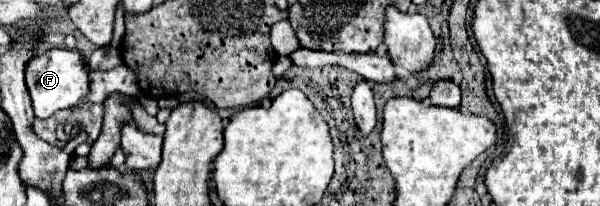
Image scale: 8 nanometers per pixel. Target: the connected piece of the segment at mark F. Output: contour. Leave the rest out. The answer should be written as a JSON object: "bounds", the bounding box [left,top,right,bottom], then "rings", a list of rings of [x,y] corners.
{"bounds":[27,49,89,119],"rings":[[[51,49],[43,55],[39,53],[27,65],[27,89],[31,95],[35,117],[49,119],[59,109],[75,107],[77,101],[89,93],[87,65],[79,53],[69,49]]]}

